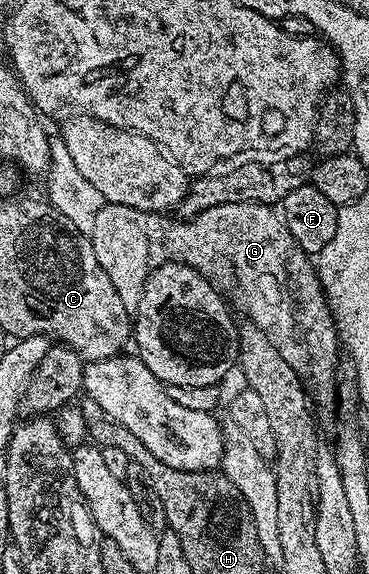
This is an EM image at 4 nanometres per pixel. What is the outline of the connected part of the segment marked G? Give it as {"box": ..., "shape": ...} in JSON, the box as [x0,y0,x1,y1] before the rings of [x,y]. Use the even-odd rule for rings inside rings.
{"box":[166,203,340,412],"shape":[[[225,203],[186,217],[166,231],[166,251],[175,263],[183,263],[200,273],[210,284],[242,306],[245,318],[254,323],[280,353],[288,365],[304,380],[313,402],[333,412],[338,394],[340,334],[335,316],[318,279],[315,260],[296,245],[286,222],[273,206],[265,203]]]}

